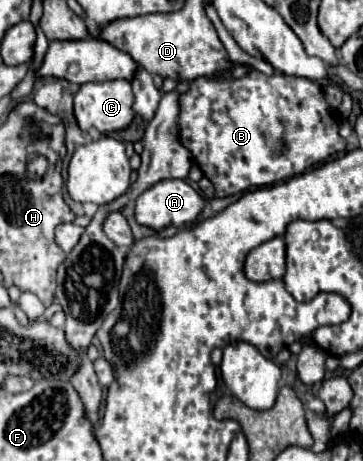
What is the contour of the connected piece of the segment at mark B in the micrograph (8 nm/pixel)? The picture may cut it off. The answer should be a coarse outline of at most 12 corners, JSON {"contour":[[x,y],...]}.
{"contour":[[199,77],[179,139],[217,197],[345,151],[315,81]]}

